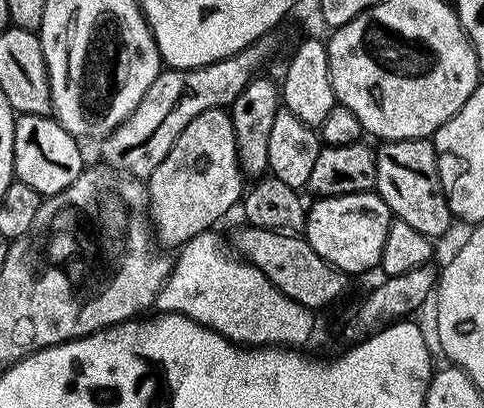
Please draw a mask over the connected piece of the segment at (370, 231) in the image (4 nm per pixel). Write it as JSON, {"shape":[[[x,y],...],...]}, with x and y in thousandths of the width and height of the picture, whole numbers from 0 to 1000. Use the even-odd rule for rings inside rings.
{"shape":[[[779,471],[651,485],[634,510],[626,574],[649,615],[717,674],[752,669],[787,647],[793,588],[814,537]]]}

